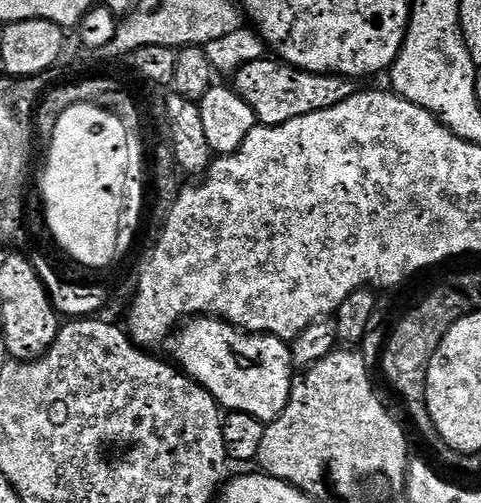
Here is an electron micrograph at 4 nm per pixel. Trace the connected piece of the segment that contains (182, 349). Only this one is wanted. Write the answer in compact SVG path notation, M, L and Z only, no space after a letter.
M218 317L192 318L178 335L174 340L174 362L183 374L205 388L220 408L249 413L249 417L257 417L266 424L274 423L287 408L293 366L291 348L284 340L276 335L252 335Z

